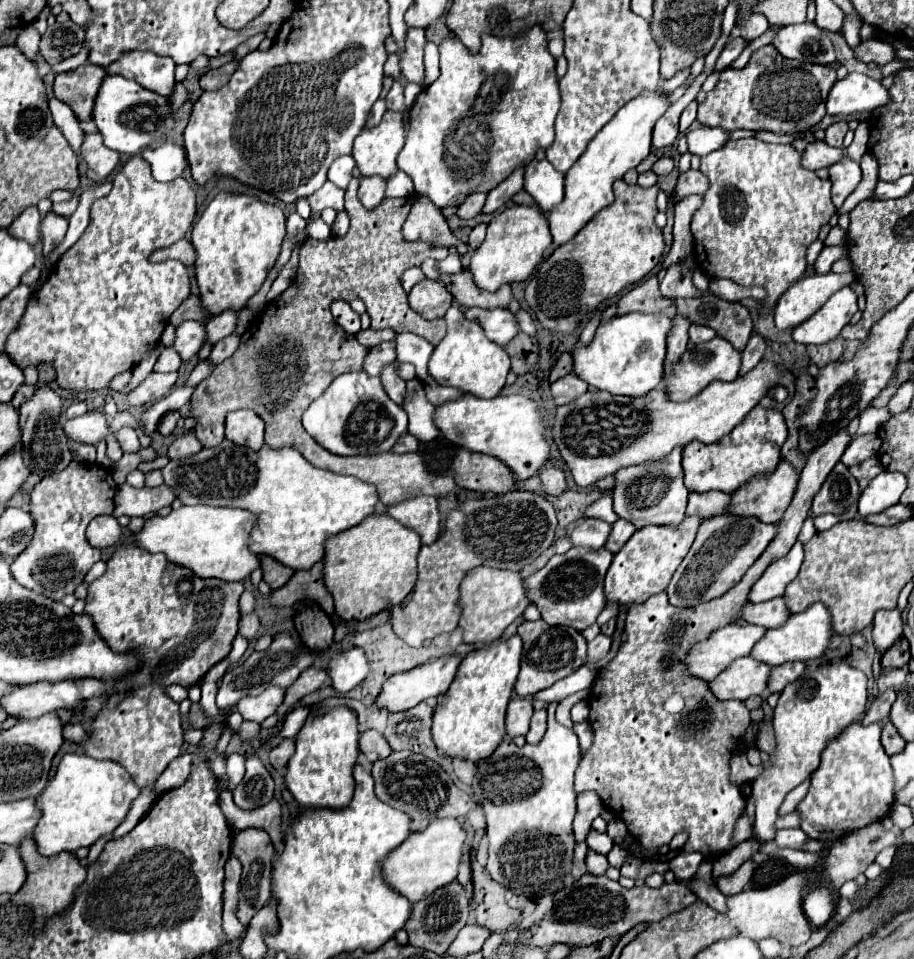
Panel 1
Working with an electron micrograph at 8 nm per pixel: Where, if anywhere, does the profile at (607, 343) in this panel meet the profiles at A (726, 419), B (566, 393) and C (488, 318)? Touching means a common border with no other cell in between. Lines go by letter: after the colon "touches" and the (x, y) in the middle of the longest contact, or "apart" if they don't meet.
A: touches (628, 395)
B: touches (580, 378)
C: apart

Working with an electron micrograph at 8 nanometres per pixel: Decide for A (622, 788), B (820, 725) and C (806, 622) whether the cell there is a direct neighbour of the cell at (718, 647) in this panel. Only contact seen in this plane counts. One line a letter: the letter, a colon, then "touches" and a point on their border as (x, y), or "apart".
A: touches (691, 647)
B: apart
C: touches (757, 641)

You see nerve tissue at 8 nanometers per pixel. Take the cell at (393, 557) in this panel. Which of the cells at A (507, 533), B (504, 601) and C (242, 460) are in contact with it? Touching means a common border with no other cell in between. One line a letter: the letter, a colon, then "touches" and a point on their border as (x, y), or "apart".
A: touches (416, 567)
B: apart
C: touches (342, 531)

